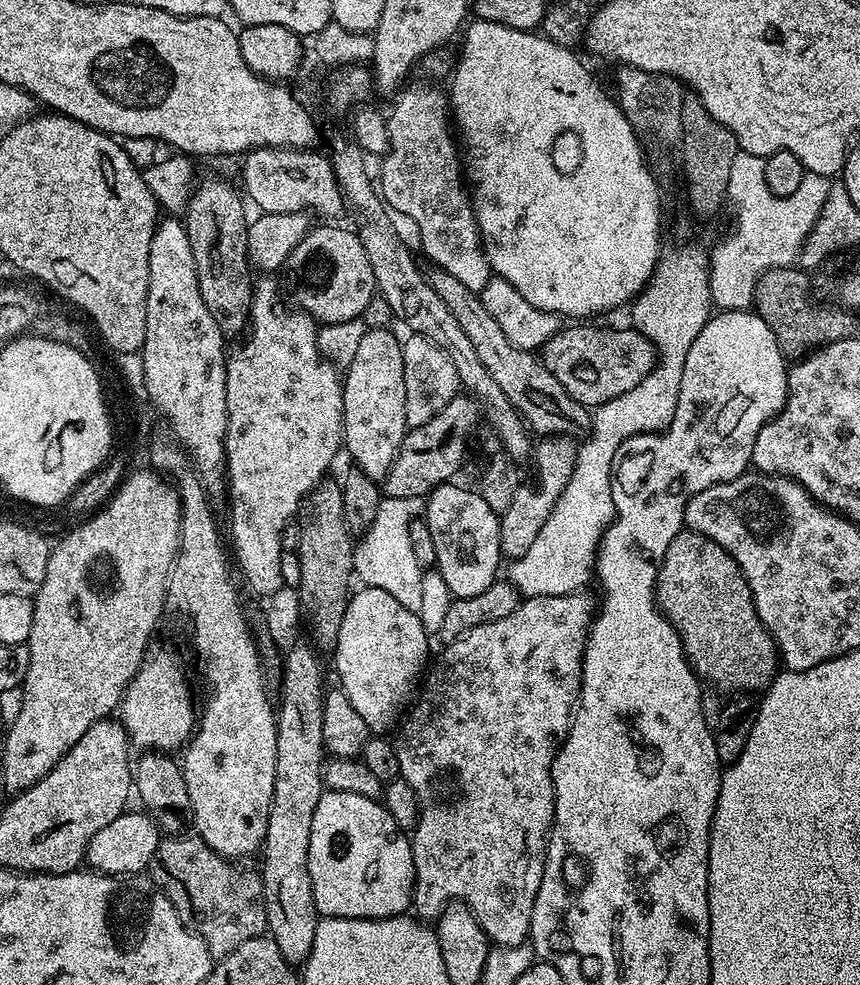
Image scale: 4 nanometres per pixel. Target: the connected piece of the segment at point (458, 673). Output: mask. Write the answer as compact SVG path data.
M587 591L571 592L568 596L529 596L521 599L519 606L507 618L499 622L486 622L486 626L474 626L465 636L451 641L448 648L431 665L406 719L404 729L400 732L400 740L395 741L400 774L403 780L410 782L414 794L420 803L420 817L416 827L411 829L412 857L416 871L416 883L412 894L411 907L416 908L415 915L424 922L439 920L444 908L450 902L459 902L472 911L474 918L482 926L489 941L502 948L513 948L529 939L530 918L534 910L534 902L538 898L538 890L542 886L544 873L544 856L548 853L548 833L552 831L554 814L556 813L556 795L552 785L552 763L560 745L568 736L568 728L572 725L572 714L576 710L576 701L580 699L580 679L582 678L582 662L584 661L584 641L588 639L588 630L594 619L594 600L587 596Z

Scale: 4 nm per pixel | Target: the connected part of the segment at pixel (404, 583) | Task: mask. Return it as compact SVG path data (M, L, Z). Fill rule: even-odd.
M402 498L381 499L374 522L359 537L352 554L354 576L361 585L386 590L390 598L398 598L406 610L417 613L421 605L423 571L410 546L410 522L414 518L413 501Z

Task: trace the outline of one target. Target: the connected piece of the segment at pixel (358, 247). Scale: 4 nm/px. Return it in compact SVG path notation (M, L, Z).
M320 222L320 225L309 227L308 233L290 250L286 273L292 284L300 284L293 290L292 296L295 307L305 311L313 320L321 325L337 324L363 317L366 305L370 298L377 295L376 283L374 282L374 270L370 270L370 258L366 258L366 250L362 246L360 237L355 231L344 228L335 228L335 223Z

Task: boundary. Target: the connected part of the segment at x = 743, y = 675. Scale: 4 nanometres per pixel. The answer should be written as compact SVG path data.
M691 530L677 534L656 579L656 605L684 643L692 671L719 693L756 694L777 676L776 644L754 610L752 591L738 562L718 542Z

